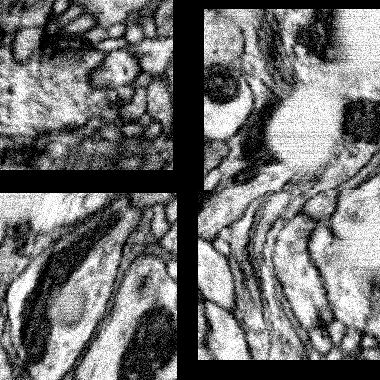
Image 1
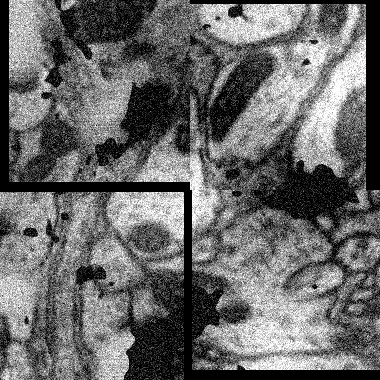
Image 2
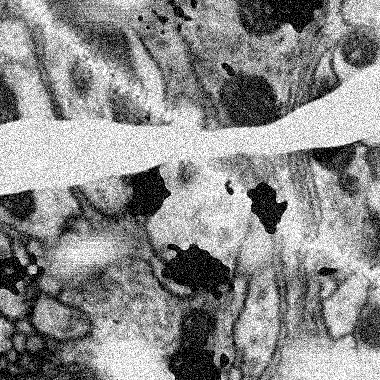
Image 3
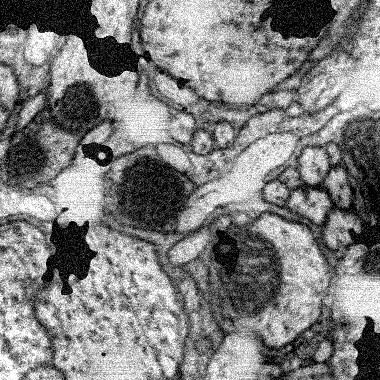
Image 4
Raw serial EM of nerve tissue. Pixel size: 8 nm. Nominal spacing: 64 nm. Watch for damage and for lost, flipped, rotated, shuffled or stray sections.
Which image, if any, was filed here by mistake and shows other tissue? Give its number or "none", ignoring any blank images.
4

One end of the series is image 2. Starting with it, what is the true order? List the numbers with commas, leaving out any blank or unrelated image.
2, 3, 1

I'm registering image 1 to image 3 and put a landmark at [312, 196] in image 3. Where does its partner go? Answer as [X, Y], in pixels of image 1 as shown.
[283, 186]

